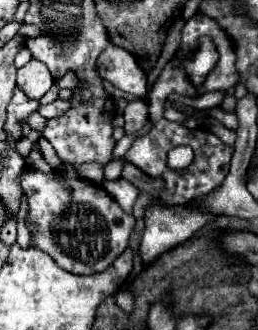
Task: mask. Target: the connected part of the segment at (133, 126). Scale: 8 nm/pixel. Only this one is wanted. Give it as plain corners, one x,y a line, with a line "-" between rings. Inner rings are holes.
131,101
125,109
125,133
135,133
147,123
147,107
143,101

